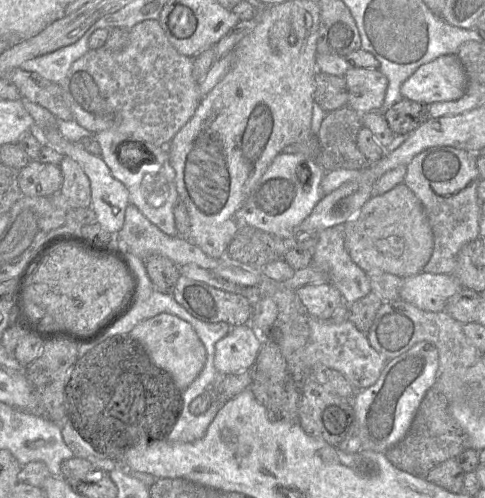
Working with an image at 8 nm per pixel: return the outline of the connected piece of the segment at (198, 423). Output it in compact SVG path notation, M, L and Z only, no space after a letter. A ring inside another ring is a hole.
M215 400L204 413L199 415L191 413L189 408L186 407L175 423L168 439L180 442L192 442L200 439L206 433L222 405L220 400Z

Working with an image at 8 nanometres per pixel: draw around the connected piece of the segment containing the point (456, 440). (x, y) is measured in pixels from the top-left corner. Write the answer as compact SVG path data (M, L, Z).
M432 387L423 397L406 435L383 454L398 469L414 476L425 478L425 475L432 468L450 458L455 458L464 449L466 449L466 434L452 417L450 413L450 402L439 390Z

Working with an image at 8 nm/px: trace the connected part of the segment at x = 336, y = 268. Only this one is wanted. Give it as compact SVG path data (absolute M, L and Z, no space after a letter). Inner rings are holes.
M344 224L336 225L317 233L317 243L312 249L312 264L324 270L329 276L329 283L340 291L343 301L352 304L370 292L370 282L369 275L353 262L345 248L344 228Z

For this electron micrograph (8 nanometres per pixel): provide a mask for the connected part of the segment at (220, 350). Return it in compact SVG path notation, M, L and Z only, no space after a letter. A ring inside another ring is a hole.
M250 325L235 326L215 344L214 366L225 376L253 370L263 336Z

